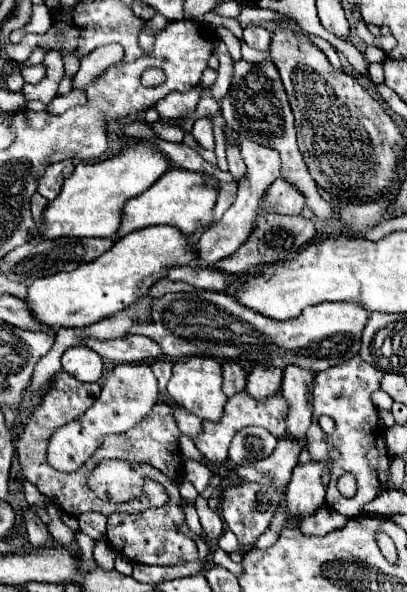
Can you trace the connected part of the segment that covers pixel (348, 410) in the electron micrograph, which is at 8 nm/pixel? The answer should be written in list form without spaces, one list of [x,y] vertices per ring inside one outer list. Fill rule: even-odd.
[[[352,357],[344,361],[342,365],[336,365],[332,369],[320,371],[314,375],[314,417],[312,425],[308,429],[308,441],[306,447],[310,451],[312,461],[324,461],[330,467],[330,483],[326,489],[326,505],[346,517],[356,517],[358,511],[370,503],[374,497],[378,497],[384,491],[390,491],[390,457],[386,451],[384,441],[384,429],[378,421],[378,409],[372,401],[372,393],[380,389],[380,377],[382,371],[366,363],[362,357]],[[320,415],[330,415],[336,421],[334,435],[324,435],[324,431],[318,425]],[[328,445],[336,445],[342,451],[340,465],[332,465],[328,459]],[[342,473],[354,473],[358,481],[358,493],[352,499],[346,499],[338,493],[336,481]]]

